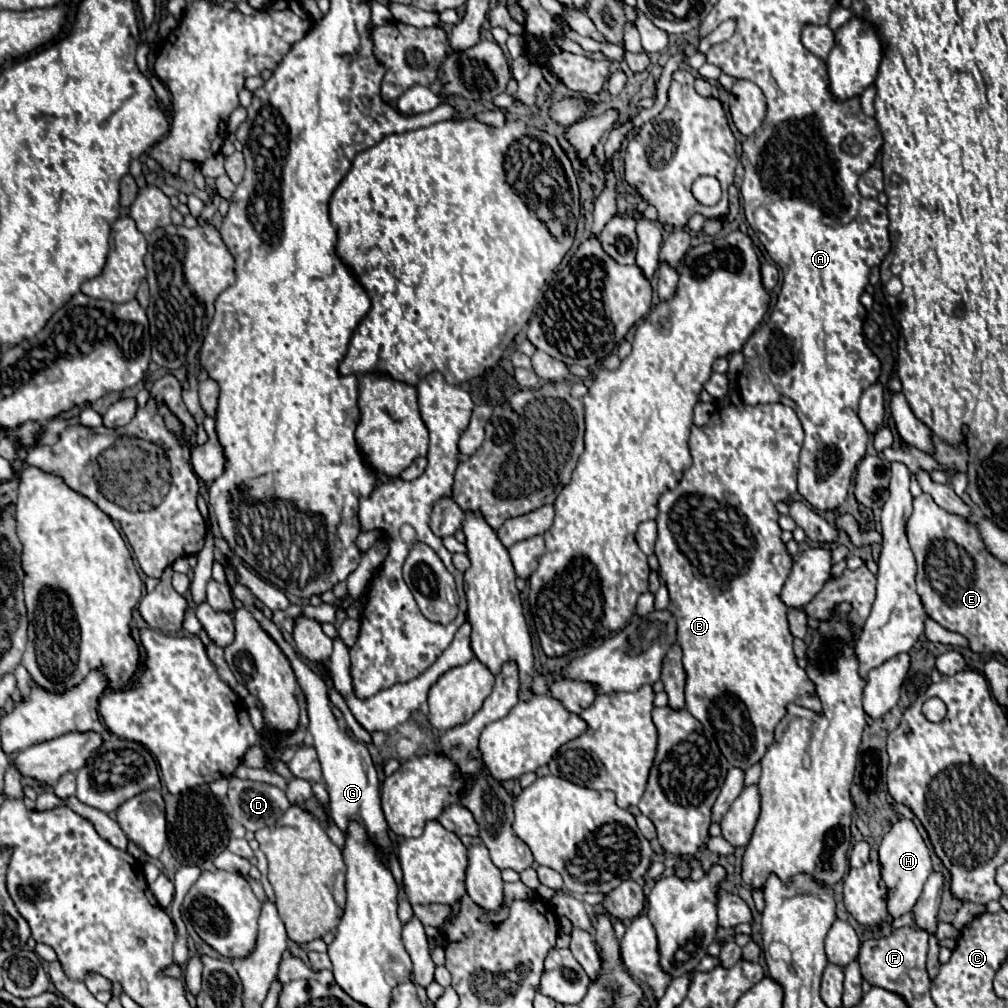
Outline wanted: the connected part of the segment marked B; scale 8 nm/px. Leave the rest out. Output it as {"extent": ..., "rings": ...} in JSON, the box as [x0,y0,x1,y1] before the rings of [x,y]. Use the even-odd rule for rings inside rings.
{"extent":[655,404,821,770],"rings":[[[729,404],[713,412],[705,426],[691,428],[689,450],[693,462],[669,496],[659,498],[659,514],[655,518],[655,556],[661,564],[659,576],[669,590],[671,602],[667,610],[677,622],[677,644],[683,650],[687,710],[713,732],[729,764],[743,770],[763,758],[767,746],[773,742],[773,730],[785,716],[785,706],[789,702],[821,712],[821,702],[815,698],[811,680],[795,662],[793,636],[787,628],[787,606],[779,600],[793,560],[781,542],[779,512],[775,504],[785,502],[797,492],[801,446],[803,428],[789,406]],[[775,554],[779,554],[779,560],[771,560]]]}

